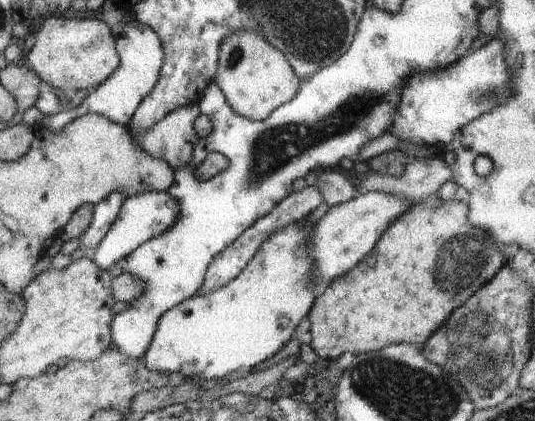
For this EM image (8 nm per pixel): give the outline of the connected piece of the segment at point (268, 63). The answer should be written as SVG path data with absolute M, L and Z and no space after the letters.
M234 31L220 43L214 79L224 91L232 111L252 121L268 119L274 109L290 103L300 87L300 80L286 57L254 31Z

